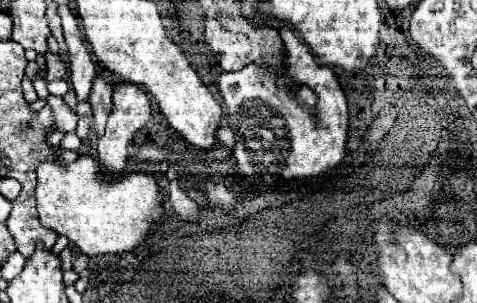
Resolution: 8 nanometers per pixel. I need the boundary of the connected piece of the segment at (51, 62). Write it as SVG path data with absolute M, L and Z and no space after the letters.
M47 52L45 60L47 60L47 76L45 76L47 82L57 80L57 78L65 78L67 70L65 70L65 64L63 64L63 60L59 56L53 56L51 52Z

